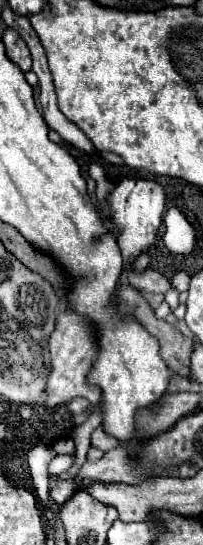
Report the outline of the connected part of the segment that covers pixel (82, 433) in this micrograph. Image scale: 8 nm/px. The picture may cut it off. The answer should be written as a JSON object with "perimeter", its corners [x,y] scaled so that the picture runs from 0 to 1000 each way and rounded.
{"perimeter":[[[473,749],[433,765],[433,769],[399,780],[379,782],[360,794],[355,806],[374,818],[369,853],[350,857],[340,868],[291,872],[291,879],[360,879],[360,868],[389,861],[389,853],[409,853],[424,842],[429,829],[448,818],[443,802],[453,793],[498,780],[502,772],[498,749]]]}

